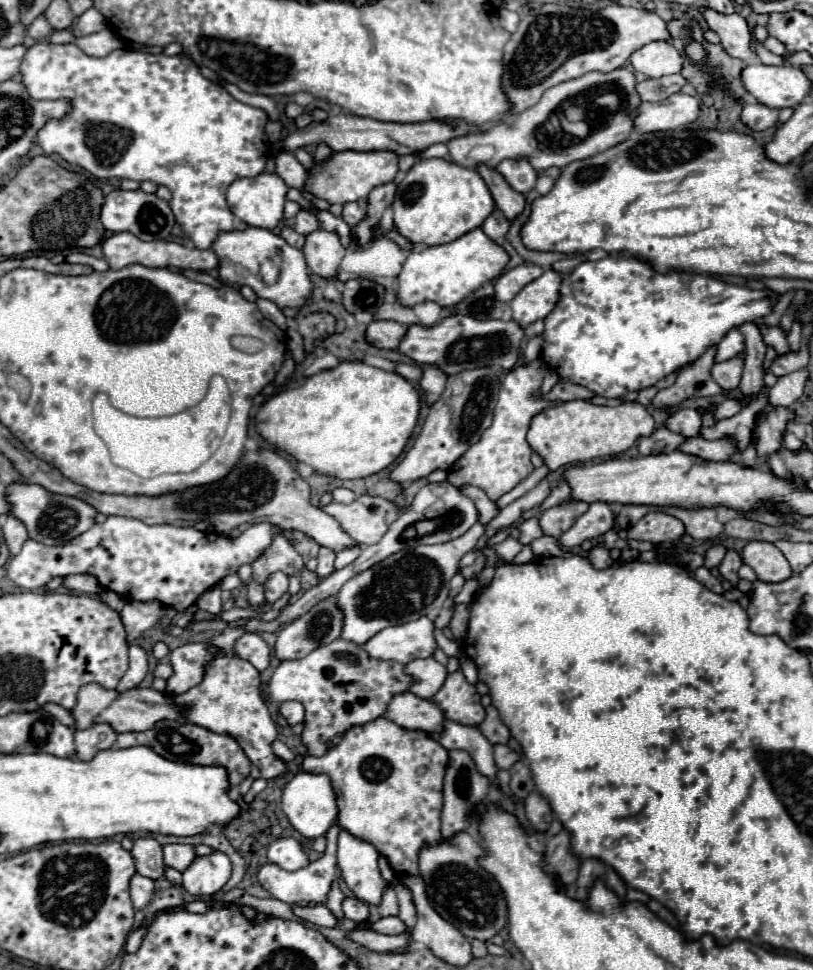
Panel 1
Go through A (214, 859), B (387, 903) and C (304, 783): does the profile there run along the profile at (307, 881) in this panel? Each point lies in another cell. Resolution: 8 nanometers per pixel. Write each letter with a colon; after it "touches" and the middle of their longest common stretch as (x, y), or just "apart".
A: apart
B: apart
C: touches (329, 828)

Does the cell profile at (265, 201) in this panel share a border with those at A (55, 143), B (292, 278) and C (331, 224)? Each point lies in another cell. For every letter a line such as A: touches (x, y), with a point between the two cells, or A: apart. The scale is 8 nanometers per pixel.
A: touches (229, 186)
B: touches (260, 227)
C: apart

